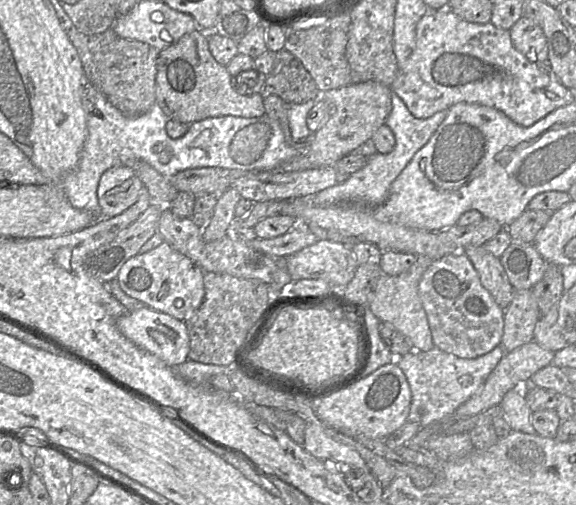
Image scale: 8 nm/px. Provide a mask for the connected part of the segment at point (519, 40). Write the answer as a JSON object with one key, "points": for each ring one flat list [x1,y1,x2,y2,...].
{"points":[[522,16,510,29,514,48,531,62,548,60,547,40,541,27,533,19]]}

